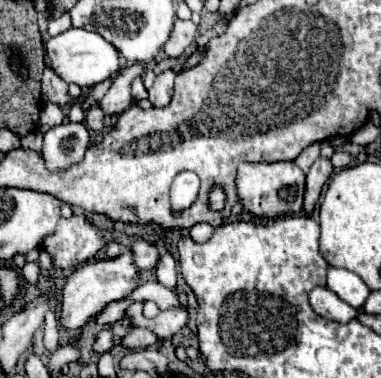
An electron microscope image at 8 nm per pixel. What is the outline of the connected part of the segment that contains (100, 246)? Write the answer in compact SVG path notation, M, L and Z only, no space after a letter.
M84 215L60 217L58 227L52 235L46 235L40 249L48 251L56 269L72 269L82 263L100 259L108 241L102 229Z

